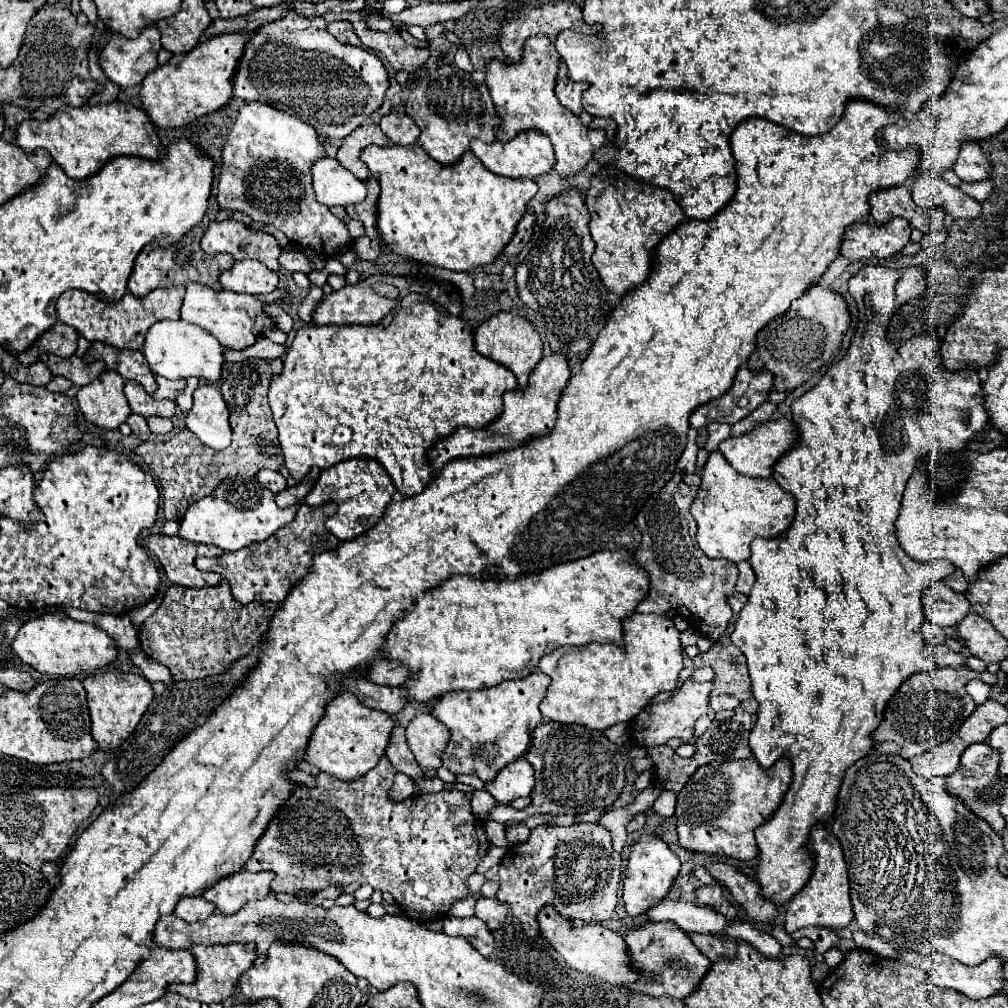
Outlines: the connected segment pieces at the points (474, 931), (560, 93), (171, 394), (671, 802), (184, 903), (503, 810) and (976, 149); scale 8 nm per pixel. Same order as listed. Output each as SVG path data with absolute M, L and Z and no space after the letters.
M449 916L443 920L443 932L451 936L465 936L471 942L471 946L483 956L489 956L493 952L493 942L495 942L493 934L489 932L487 924L477 916L471 918Z
M561 62L561 64L559 64L559 72L557 72L555 94L557 94L559 102L561 102L567 110L571 110L575 116L581 116L581 112L583 112L583 108L581 108L581 94L583 94L583 90L587 88L587 84L577 84L577 82L569 80L565 72L567 72L567 68L565 68L565 64Z
M155 376L155 380L157 380L157 384L159 384L157 392L153 394L155 400L175 400L175 398L185 390L185 380L175 380L175 382L171 382L171 380L167 380L167 378L157 378L157 376Z
M671 790L661 792L661 794L657 796L655 804L653 804L655 814L665 816L665 818L671 818L671 816L673 816L673 812L675 812L675 800L677 800L677 796L675 796Z
M183 898L175 908L175 916L179 916L185 922L201 922L207 920L213 914L213 910L215 906L205 898Z
M499 804L499 806L495 806L495 808L489 812L489 818L495 820L495 822L505 824L505 822L509 822L509 820L521 822L521 820L525 820L525 818L529 818L529 816L525 814L525 810L515 810L515 808L511 808L511 806Z
M963 142L963 150L959 152L959 158L953 166L953 172L963 182L981 182L991 178L991 162L981 152L981 146L977 142Z

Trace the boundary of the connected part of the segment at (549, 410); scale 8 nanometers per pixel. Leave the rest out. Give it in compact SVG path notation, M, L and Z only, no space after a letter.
M559 352L547 354L543 360L539 360L535 370L531 372L531 380L529 380L527 388L505 392L505 396L503 396L505 410L499 416L499 420L495 420L491 426L487 426L483 430L469 430L469 428L461 426L449 438L439 440L429 450L427 456L429 456L431 466L435 468L435 472L441 470L443 464L447 464L453 458L483 456L483 454L495 454L495 452L501 452L501 450L509 450L509 448L519 448L527 440L547 434L555 426L557 402L559 402L559 396L561 396L563 388L567 386L569 376L571 376L571 368L569 368L567 356L559 354Z

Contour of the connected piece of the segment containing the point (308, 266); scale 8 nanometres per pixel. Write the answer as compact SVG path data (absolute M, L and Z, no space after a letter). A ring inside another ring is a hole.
M295 250L281 254L281 266L289 272L305 272L305 274L315 270L313 264L301 252L295 252Z

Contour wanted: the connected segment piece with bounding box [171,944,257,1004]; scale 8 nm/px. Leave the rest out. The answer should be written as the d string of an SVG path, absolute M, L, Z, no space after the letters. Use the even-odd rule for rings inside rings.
M231 944L231 946L193 946L191 948L195 960L197 960L197 980L193 984L175 984L171 986L171 992L177 992L189 1000L199 1000L205 1004L211 1002L225 1002L239 980L239 976L249 970L257 958L255 946L251 944Z

